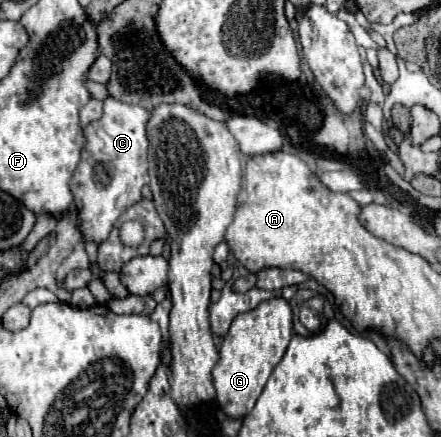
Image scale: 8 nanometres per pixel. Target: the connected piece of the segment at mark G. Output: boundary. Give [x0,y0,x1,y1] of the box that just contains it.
[213,297,291,419]

